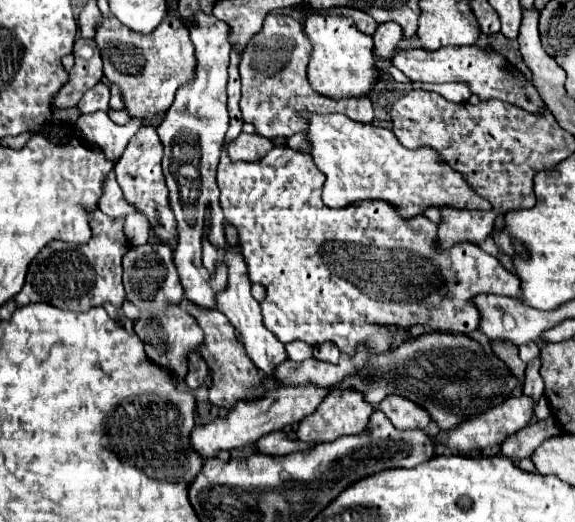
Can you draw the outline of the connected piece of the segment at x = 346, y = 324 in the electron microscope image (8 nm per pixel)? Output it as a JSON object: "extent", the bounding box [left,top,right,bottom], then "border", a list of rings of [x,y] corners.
{"extent":[217,50,519,355],"border":[[[231,50],[231,65],[229,65],[229,85],[227,85],[227,93],[229,93],[229,115],[231,115],[231,125],[229,131],[225,135],[225,143],[221,149],[225,151],[220,157],[219,169],[217,169],[217,185],[221,189],[221,209],[225,213],[225,219],[229,223],[233,223],[239,231],[241,237],[241,245],[243,245],[243,257],[247,261],[247,269],[249,269],[249,279],[253,283],[261,283],[267,289],[267,297],[261,301],[261,311],[263,311],[263,325],[267,329],[271,329],[271,333],[275,333],[279,337],[281,343],[291,343],[291,341],[305,341],[311,347],[331,341],[335,343],[341,353],[345,355],[355,355],[355,347],[359,345],[367,345],[367,349],[375,351],[375,353],[383,353],[389,349],[391,345],[391,337],[393,337],[393,329],[391,327],[399,327],[399,329],[411,329],[411,325],[431,325],[433,331],[447,331],[447,333],[471,333],[479,327],[479,311],[475,309],[475,305],[471,305],[473,297],[477,297],[479,293],[499,293],[499,295],[511,295],[515,297],[519,293],[519,277],[515,277],[513,273],[509,273],[493,255],[487,255],[485,251],[481,251],[479,245],[461,241],[455,247],[445,247],[445,251],[441,247],[437,247],[437,225],[433,225],[427,217],[415,217],[413,221],[403,221],[397,211],[393,209],[393,205],[383,203],[383,201],[369,201],[369,203],[359,203],[359,205],[349,205],[345,209],[331,209],[327,205],[323,205],[321,201],[321,187],[323,187],[323,173],[319,169],[315,169],[315,163],[311,155],[295,151],[291,147],[273,147],[265,157],[261,157],[259,161],[237,161],[231,163],[231,159],[227,155],[227,143],[231,143],[243,127],[243,115],[239,109],[239,97],[241,97],[241,81],[239,81],[239,55],[237,51]]]}

